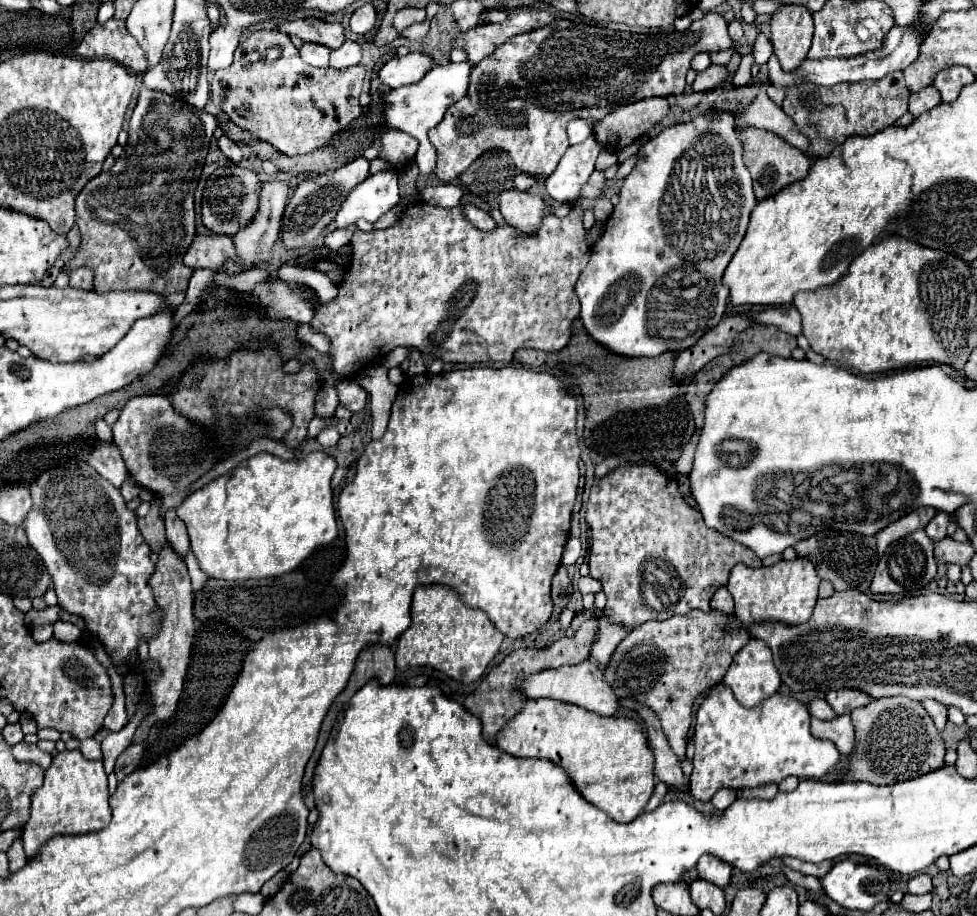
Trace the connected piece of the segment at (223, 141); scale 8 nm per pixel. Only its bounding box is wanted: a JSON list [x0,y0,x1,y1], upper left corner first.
[217,135,241,163]

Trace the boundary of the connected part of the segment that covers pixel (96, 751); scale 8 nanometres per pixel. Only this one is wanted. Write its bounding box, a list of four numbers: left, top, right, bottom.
[79,739,101,759]

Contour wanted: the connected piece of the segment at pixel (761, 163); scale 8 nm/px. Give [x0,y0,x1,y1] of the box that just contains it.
[739,127,811,201]

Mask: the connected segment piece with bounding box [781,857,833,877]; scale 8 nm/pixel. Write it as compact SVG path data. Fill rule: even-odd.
M783 857L781 859L787 867L793 867L797 871L801 871L803 875L813 875L813 877L821 877L825 875L831 867L833 867L833 861L823 861L821 865L815 865L815 863L805 863L801 859L793 859L793 857Z

